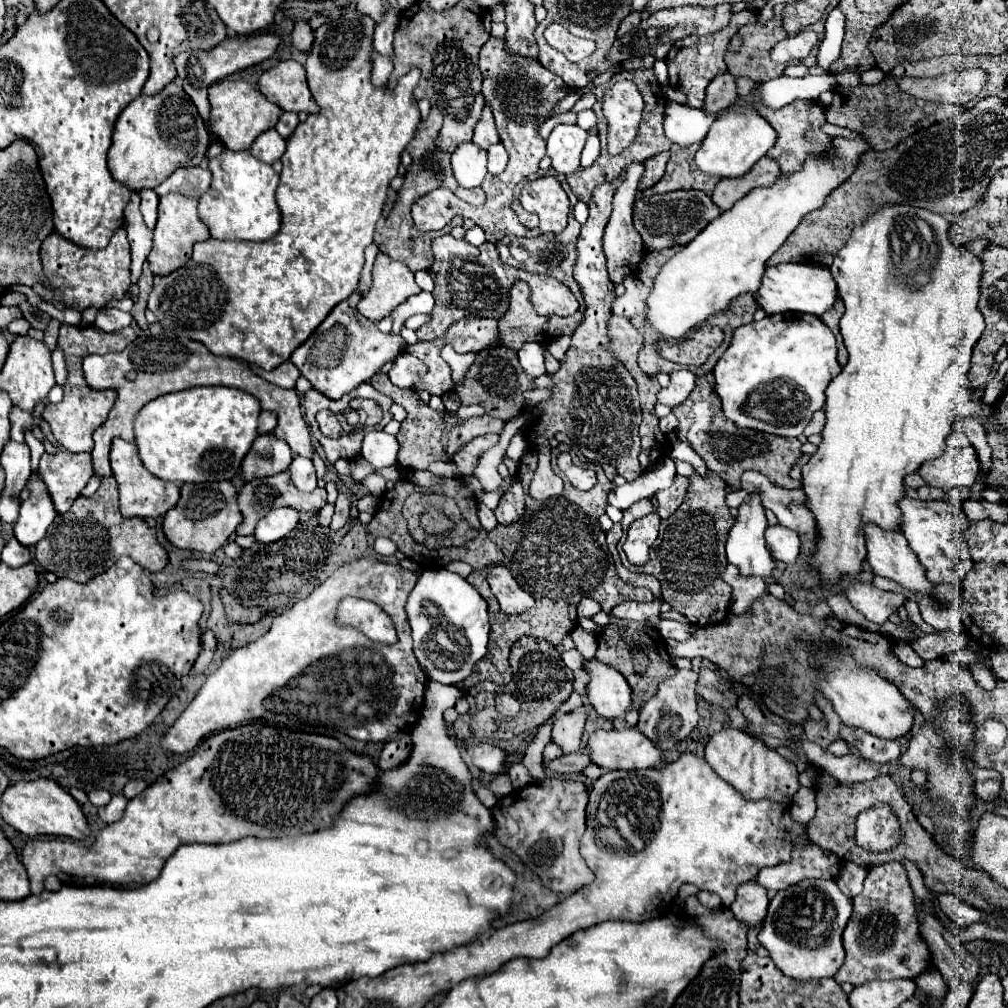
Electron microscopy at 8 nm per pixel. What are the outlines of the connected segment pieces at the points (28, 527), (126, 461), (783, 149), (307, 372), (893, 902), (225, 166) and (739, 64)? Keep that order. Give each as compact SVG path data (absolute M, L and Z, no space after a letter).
M31 477L29 483L31 483L31 497L21 503L19 519L13 525L17 541L25 547L35 545L45 535L45 531L49 529L49 525L57 515L53 501L45 485L39 481L39 477Z
M115 439L111 445L111 469L113 477L119 483L119 501L121 501L121 515L123 517L163 517L177 501L181 487L171 481L163 481L159 477L153 477L153 473L147 473L147 467L139 461L139 453L135 449L135 443Z
M793 101L791 105L787 105L785 109L779 109L779 111L771 111L771 109L761 109L759 111L769 123L771 127L777 131L777 143L775 147L767 153L767 157L775 159L781 167L781 173L783 175L791 175L795 171L799 171L803 167L803 161L811 155L829 155L829 151L833 149L831 145L831 137L821 129L823 123L825 123L825 113L823 113L823 107L819 107L817 103L813 101Z
M356 290L349 299L335 305L315 333L291 355L291 363L301 371L301 375L331 399L341 399L341 395L369 381L387 361L393 361L407 347L401 335L381 333L373 321L355 309L361 297L359 290Z
M899 861L881 863L869 869L863 891L857 897L853 897L853 915L843 933L843 947L847 959L835 973L837 983L847 981L857 987L873 979L915 979L917 975L927 971L927 967L931 965L931 953L919 935L919 925L915 919L915 901L913 897L907 897L907 883L907 873Z
M229 149L221 157L209 159L209 171L213 173L213 181L207 193L199 199L199 215L207 223L211 237L223 241L271 239L281 227L281 209L275 201L279 173L269 163L255 159L249 151Z
M775 5L775 17L767 23L753 23L753 25L743 25L743 29L737 31L737 37L741 37L741 47L739 51L731 51L727 49L727 55L725 55L725 63L727 63L727 69L729 73L733 75L747 75L751 79L755 79L757 83L763 83L763 81L769 81L769 79L775 79L779 75L783 75L785 71L785 65L777 65L771 61L771 47L775 43L779 43L781 39L789 37L789 33L783 29L783 11L785 5Z

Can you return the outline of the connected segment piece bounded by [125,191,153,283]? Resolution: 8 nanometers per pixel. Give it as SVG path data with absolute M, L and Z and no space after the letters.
M139 191L131 193L131 201L125 207L125 229L131 245L131 283L137 283L141 277L141 265L147 259L151 251L151 241L153 241L153 231L147 229L141 211L139 211Z

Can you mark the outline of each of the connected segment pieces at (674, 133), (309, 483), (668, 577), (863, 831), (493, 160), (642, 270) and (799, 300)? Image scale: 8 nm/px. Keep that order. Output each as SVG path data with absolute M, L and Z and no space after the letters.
M669 103L665 107L665 123L663 123L665 135L671 143L675 143L679 147L689 147L693 143L701 143L717 117L721 117L721 115L709 115L703 109Z
M293 457L293 463L289 465L289 473L293 477L293 483L301 491L313 491L317 487L317 475L313 461L307 457Z
M707 471L707 477L691 473L691 485L681 507L667 519L661 519L661 531L651 547L649 563L637 567L639 573L651 573L661 583L663 601L679 611L697 627L719 625L729 615L731 585L721 579L727 567L725 541L735 517L725 503L727 485L717 475Z
M873 807L857 817L855 839L867 851L883 851L899 841L899 821L887 807Z
M501 143L489 147L489 165L487 167L489 167L491 175L503 173L503 169L507 167L507 161L509 161L509 155Z
M675 245L675 247L671 247L671 249L661 249L661 251L653 251L653 253L649 253L647 257L645 257L645 261L643 263L639 263L639 267L637 267L637 277L645 283L645 285L653 285L653 277L659 273L659 269L661 269L661 265L665 265L675 253L679 253L683 247L679 247L679 245Z
M783 263L777 267L767 267L763 275L761 289L757 291L757 303L767 315L775 313L787 313L787 311L797 311L797 313L811 313L821 317L831 305L837 301L837 285L835 279L831 277L829 267L825 265L809 265L809 263Z

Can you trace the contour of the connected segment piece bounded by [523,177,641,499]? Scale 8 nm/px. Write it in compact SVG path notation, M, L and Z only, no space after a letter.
M621 177L613 183L599 185L593 191L593 199L589 205L589 219L581 227L581 235L577 241L577 261L573 277L581 287L585 299L585 315L571 335L571 345L561 361L561 369L551 373L553 389L551 399L539 403L541 415L535 417L527 429L523 431L531 449L539 455L539 467L533 475L529 495L533 499L549 499L563 493L563 481L551 471L551 463L547 461L547 443L553 435L565 433L577 447L583 447L585 457L605 459L617 467L617 473L625 477L629 483L641 475L639 465L639 435L637 429L641 425L641 407L637 385L631 373L609 355L609 339L607 339L607 319L611 315L611 303L615 299L615 285L607 273L607 257L603 253L603 233L607 221L611 217L611 199L615 189L619 187Z

